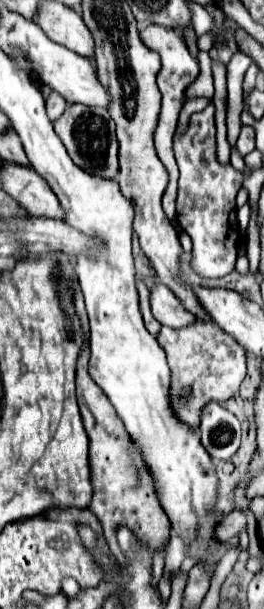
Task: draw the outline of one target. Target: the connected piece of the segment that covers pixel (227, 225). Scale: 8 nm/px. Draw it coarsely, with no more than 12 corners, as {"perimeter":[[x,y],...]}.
{"perimeter":[[214,105],[174,133],[190,267],[220,278],[240,245],[244,175],[216,157]]}

